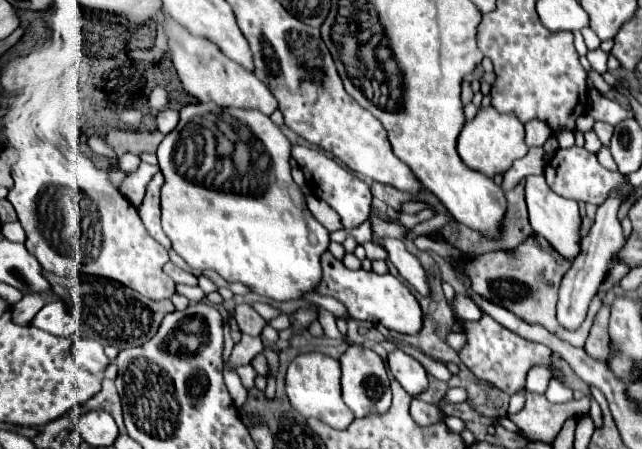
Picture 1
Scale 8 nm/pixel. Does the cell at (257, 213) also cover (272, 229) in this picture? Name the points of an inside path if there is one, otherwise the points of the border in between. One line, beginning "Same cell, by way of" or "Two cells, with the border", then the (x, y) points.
Same cell, by way of (269, 218)

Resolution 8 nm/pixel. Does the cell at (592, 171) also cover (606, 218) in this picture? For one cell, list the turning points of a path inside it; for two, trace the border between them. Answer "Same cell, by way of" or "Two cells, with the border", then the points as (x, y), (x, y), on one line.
Two cells, with the border (594, 208), (601, 206), (601, 204), (604, 204), (610, 198), (610, 195), (612, 195), (612, 193), (617, 192)

